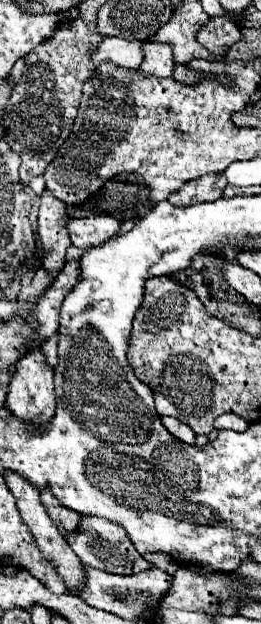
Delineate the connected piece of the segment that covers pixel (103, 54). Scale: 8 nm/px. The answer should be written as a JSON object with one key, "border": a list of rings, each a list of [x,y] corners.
{"border":[[[107,37],[99,46],[99,50],[95,50],[93,62],[95,66],[99,66],[103,60],[111,60],[119,66],[127,66],[127,68],[137,68],[143,60],[143,44],[151,42],[151,38],[143,40],[143,42],[131,42],[125,38]]]}

